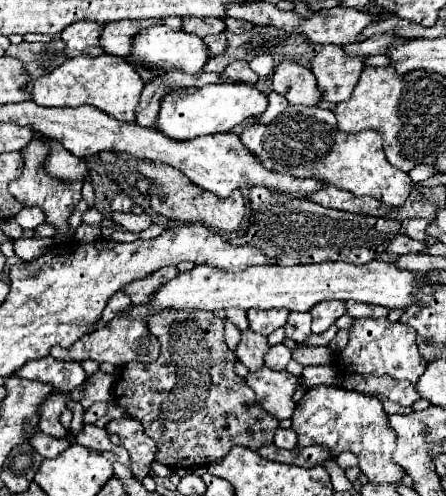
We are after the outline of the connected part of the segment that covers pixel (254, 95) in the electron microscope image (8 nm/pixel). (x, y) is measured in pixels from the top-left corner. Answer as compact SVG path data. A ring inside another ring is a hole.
M214 83L202 89L178 89L162 99L160 113L154 129L164 135L186 141L202 135L228 133L232 127L240 125L248 117L258 117L268 109L268 97L250 83Z

